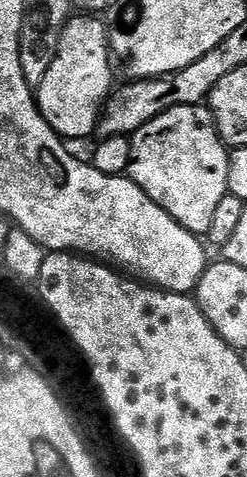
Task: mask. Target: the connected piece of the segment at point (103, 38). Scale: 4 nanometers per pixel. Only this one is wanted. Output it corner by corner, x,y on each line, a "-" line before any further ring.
72,16
67,19
63,31
59,33
57,56
53,56
53,64
49,64
49,72
45,72
45,80
41,80
37,87
39,110
64,140
94,135
103,105
113,93
109,30
99,21
95,16

